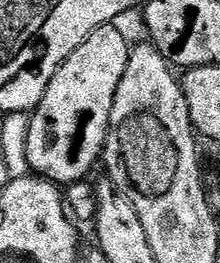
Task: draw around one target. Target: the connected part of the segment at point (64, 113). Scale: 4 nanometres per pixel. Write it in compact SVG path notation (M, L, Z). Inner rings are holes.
M119 26L100 27L54 73L42 101L31 112L28 123L28 140L24 143L24 155L33 172L41 179L49 179L57 185L71 185L81 182L92 166L101 162L104 154L104 143L108 140L108 122L112 116L114 93L118 93L118 85L122 81L122 73L126 73L130 42L119 31Z

